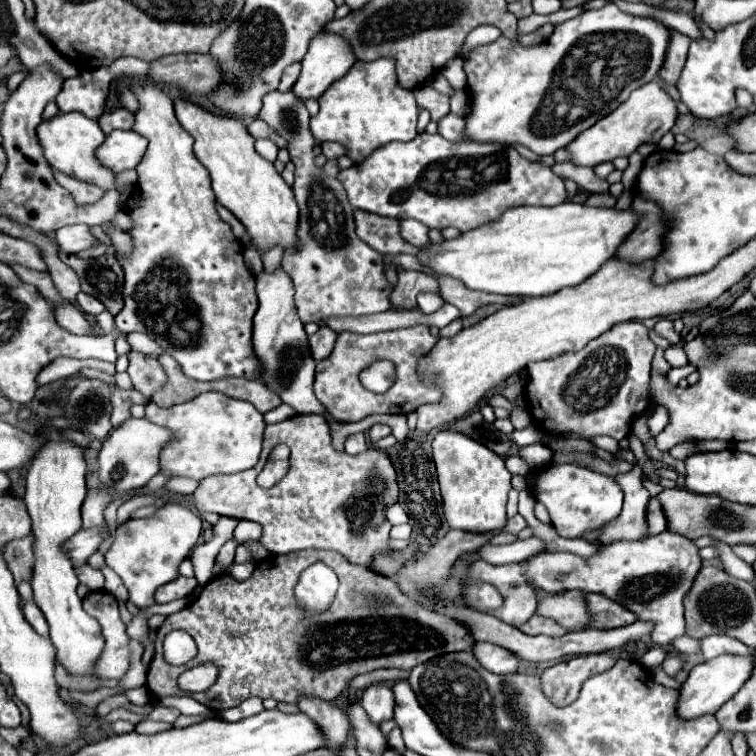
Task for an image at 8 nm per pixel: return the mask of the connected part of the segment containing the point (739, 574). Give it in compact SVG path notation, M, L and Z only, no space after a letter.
M713 539L711 545L717 549L717 553L719 553L717 559L721 561L723 569L725 569L729 575L733 575L733 577L737 577L737 579L743 579L743 581L751 581L751 579L753 579L753 569L751 569L751 565L747 565L743 559L739 559L739 557L731 551L729 545L725 545L723 541L715 541L715 539Z

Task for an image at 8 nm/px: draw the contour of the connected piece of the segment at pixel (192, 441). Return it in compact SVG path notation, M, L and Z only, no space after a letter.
M201 393L193 401L167 409L151 401L147 405L147 419L175 433L175 439L161 451L161 469L171 477L181 475L199 481L215 473L239 473L255 467L261 453L265 429L263 415L247 401L237 401L223 393Z

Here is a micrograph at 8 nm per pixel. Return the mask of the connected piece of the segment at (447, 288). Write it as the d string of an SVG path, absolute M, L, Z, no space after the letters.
M437 277L441 285L441 297L445 303L453 303L459 307L459 311L469 317L473 315L479 307L489 305L489 303L519 303L521 297L505 297L505 295L489 295L483 291L471 291L467 289L461 281L451 279L451 277Z

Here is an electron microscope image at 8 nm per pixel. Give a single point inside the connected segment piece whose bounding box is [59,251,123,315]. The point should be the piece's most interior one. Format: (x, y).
(101, 277)

